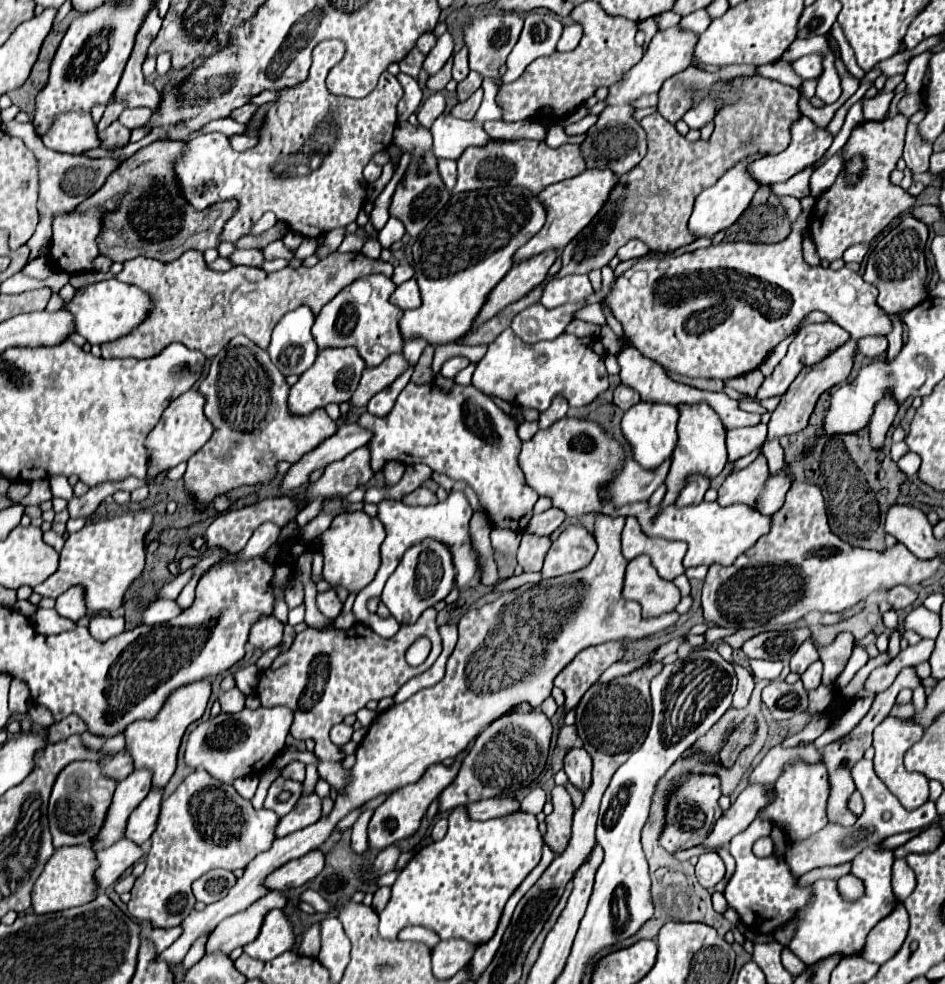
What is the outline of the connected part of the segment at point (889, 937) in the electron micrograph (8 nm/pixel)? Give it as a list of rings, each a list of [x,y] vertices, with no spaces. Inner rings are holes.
[[[902,902],[896,904],[892,914],[882,918],[866,936],[866,944],[860,952],[864,960],[884,964],[902,946],[908,932],[908,912]]]

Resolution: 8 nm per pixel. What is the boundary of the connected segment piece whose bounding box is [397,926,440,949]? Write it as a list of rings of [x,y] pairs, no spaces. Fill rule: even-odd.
[[[420,926],[404,928],[399,932],[397,938],[402,941],[421,942],[431,949],[433,949],[440,941],[439,936],[435,932]]]

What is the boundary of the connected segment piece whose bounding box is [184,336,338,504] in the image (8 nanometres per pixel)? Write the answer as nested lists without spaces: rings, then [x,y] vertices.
[[[246,336],[232,338],[232,342],[212,358],[208,376],[198,390],[206,398],[204,410],[214,422],[214,434],[188,460],[184,480],[186,488],[202,504],[242,484],[254,486],[270,480],[278,460],[298,462],[302,454],[314,450],[318,442],[332,436],[338,428],[324,408],[316,408],[306,416],[292,414],[288,408],[290,386],[286,378],[270,362],[268,352]]]

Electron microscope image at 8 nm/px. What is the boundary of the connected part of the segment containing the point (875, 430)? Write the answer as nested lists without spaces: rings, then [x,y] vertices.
[[[886,394],[884,398],[878,400],[878,404],[874,406],[874,414],[870,418],[870,440],[874,448],[882,448],[886,430],[890,428],[894,416],[898,410],[898,402],[894,398],[890,398],[890,394]]]

